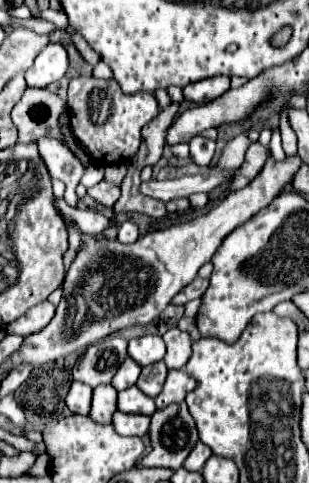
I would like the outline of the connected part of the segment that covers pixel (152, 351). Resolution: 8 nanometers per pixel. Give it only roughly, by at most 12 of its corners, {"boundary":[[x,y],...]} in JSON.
{"boundary":[[142,336],[128,342],[128,356],[140,366],[166,354],[162,336]]}

